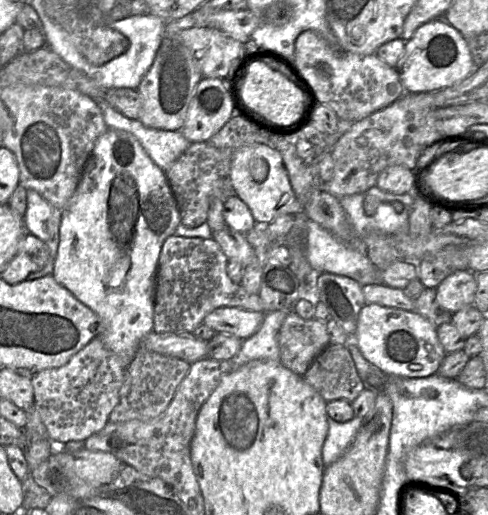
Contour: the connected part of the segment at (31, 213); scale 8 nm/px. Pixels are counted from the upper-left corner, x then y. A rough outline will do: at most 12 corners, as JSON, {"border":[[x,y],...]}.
{"border":[[27,190],[23,217],[27,232],[49,249],[45,266],[27,277],[54,269],[61,209],[37,191]]}

